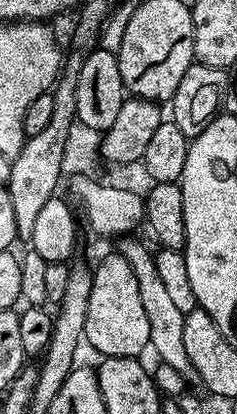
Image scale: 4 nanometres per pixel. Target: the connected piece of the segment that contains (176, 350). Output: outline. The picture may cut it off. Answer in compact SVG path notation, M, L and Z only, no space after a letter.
M137 238L122 239L120 244L119 255L127 258L127 262L131 262L131 270L135 270L135 278L139 282L139 299L143 302L143 310L147 313L147 322L151 325L151 338L149 339L151 352L158 356L156 359L160 363L177 370L188 389L197 394L204 393L206 387L203 378L199 378L199 370L195 370L195 366L191 366L191 358L187 358L187 350L183 342L185 312L177 305L172 290L165 285L165 280L161 277L156 262L153 261L154 253L141 244Z

